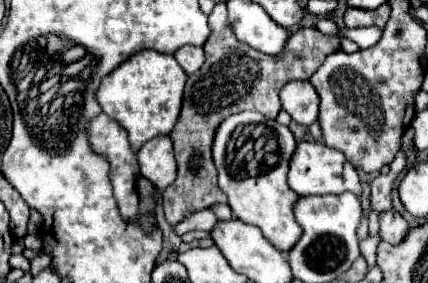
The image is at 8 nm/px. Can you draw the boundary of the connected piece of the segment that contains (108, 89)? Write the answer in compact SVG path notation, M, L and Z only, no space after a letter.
M143 49L101 79L95 99L101 105L101 111L115 119L129 133L131 149L137 152L149 139L171 133L179 117L185 79L187 75L173 55Z

